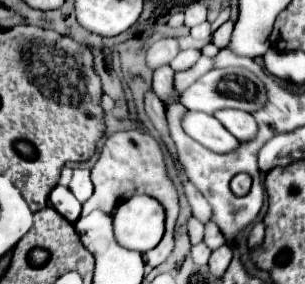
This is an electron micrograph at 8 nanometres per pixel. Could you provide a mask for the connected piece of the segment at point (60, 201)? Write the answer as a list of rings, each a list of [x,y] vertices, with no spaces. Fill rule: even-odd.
[[[57,186],[51,196],[49,196],[53,208],[65,216],[69,222],[75,222],[79,216],[81,216],[81,206],[79,206],[79,200],[73,196],[73,192],[65,186]]]

